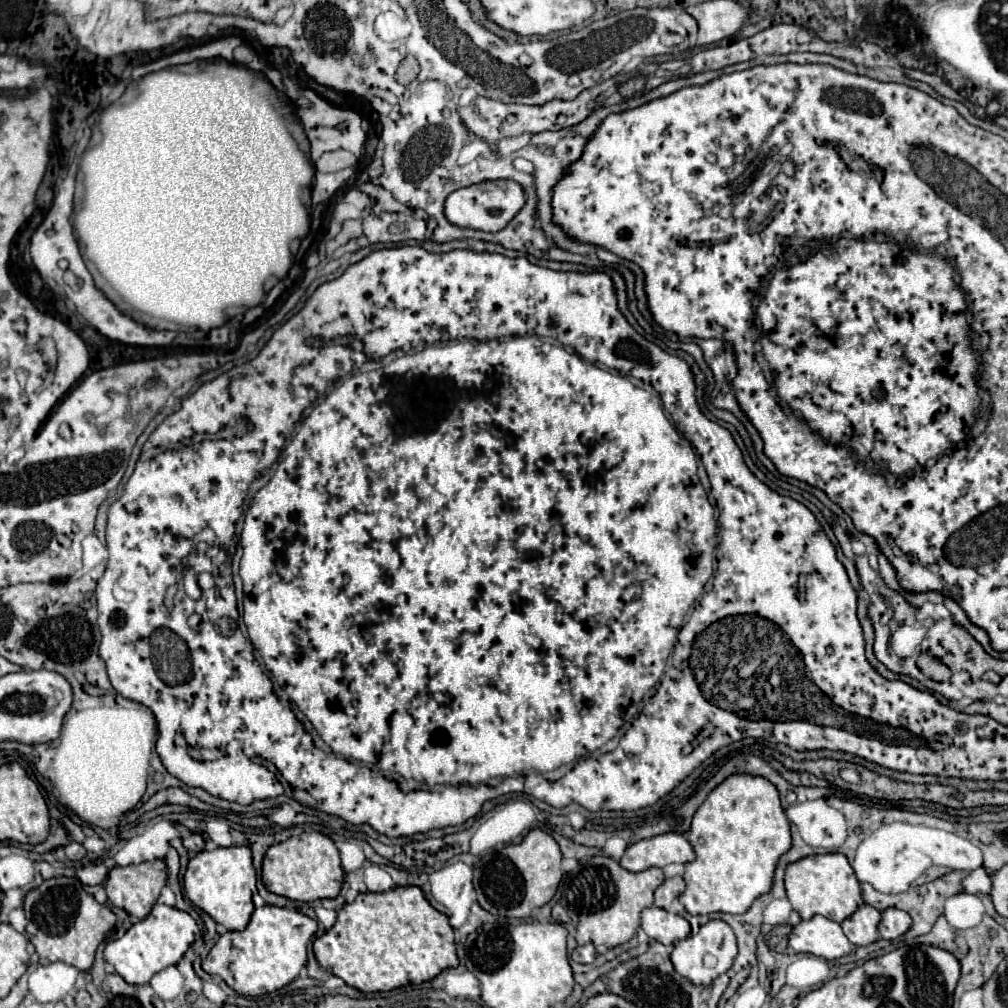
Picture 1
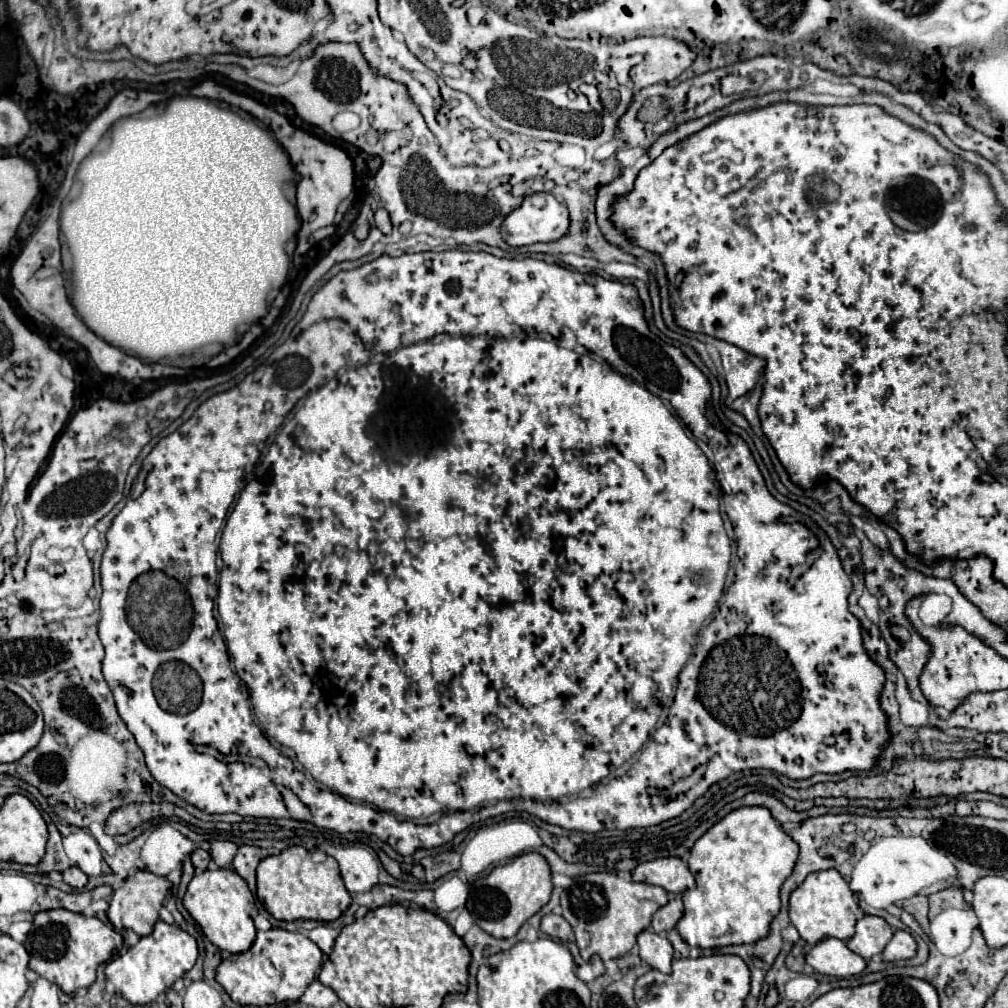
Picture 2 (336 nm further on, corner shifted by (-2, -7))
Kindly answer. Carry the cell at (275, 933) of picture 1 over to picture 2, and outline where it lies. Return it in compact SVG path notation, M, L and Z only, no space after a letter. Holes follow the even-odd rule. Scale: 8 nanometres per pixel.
M268 929L258 931L252 947L244 953L226 957L218 971L216 981L240 1005L272 1005L280 1001L298 1001L304 989L316 979L324 953L320 947L298 931Z

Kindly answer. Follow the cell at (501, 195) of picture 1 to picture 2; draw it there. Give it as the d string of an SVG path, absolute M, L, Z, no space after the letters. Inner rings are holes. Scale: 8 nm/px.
M532 193L516 207L516 211L510 211L502 223L502 231L508 235L506 243L512 247L518 245L530 245L540 241L554 241L560 239L568 231L568 209L562 201L558 201L552 193Z

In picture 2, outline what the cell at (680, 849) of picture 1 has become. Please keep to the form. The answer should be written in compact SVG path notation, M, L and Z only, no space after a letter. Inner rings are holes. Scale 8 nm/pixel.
M660 857L654 861L640 863L632 871L634 881L660 885L670 893L680 893L694 887L694 875L680 857Z

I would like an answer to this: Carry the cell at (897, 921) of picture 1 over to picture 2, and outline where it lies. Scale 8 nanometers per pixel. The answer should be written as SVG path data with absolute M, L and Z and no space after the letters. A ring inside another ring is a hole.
M896 931L890 943L882 951L884 961L900 961L900 959L910 959L914 955L916 955L916 941L908 931Z

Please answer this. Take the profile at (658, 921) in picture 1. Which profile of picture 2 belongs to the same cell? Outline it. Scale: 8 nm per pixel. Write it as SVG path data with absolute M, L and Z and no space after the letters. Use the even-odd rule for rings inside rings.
M642 931L638 935L638 947L640 947L640 957L650 967L654 967L662 973L672 971L674 947L664 935L656 935L654 931Z

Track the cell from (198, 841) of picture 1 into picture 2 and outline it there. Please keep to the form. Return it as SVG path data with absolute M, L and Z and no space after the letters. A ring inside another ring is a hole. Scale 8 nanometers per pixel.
M194 849L194 853L192 853L192 865L196 867L196 869L208 869L208 863L210 863L210 853L208 851L204 851L204 849Z

